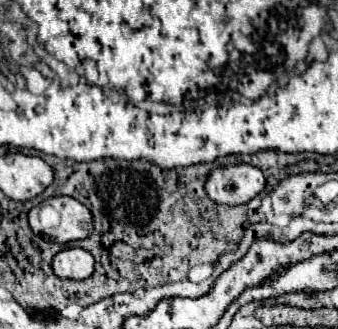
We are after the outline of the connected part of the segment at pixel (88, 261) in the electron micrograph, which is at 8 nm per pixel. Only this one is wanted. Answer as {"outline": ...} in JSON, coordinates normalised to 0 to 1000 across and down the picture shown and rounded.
{"outline":[[[234,751],[192,757],[192,763],[180,763],[180,769],[163,775],[163,787],[157,787],[157,824],[180,848],[246,854],[246,848],[257,848],[257,842],[275,836],[275,824],[281,824],[281,787],[251,757],[234,757]]]}

